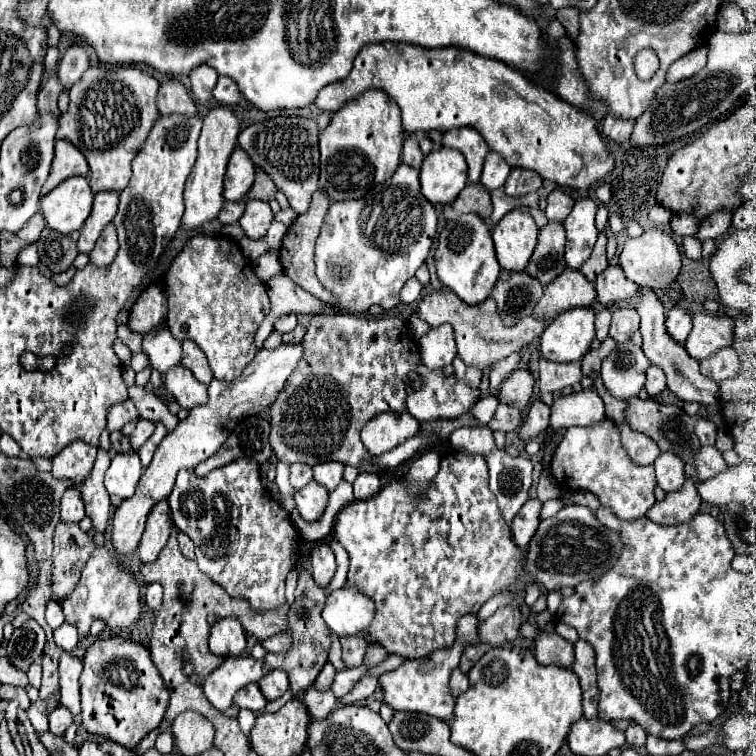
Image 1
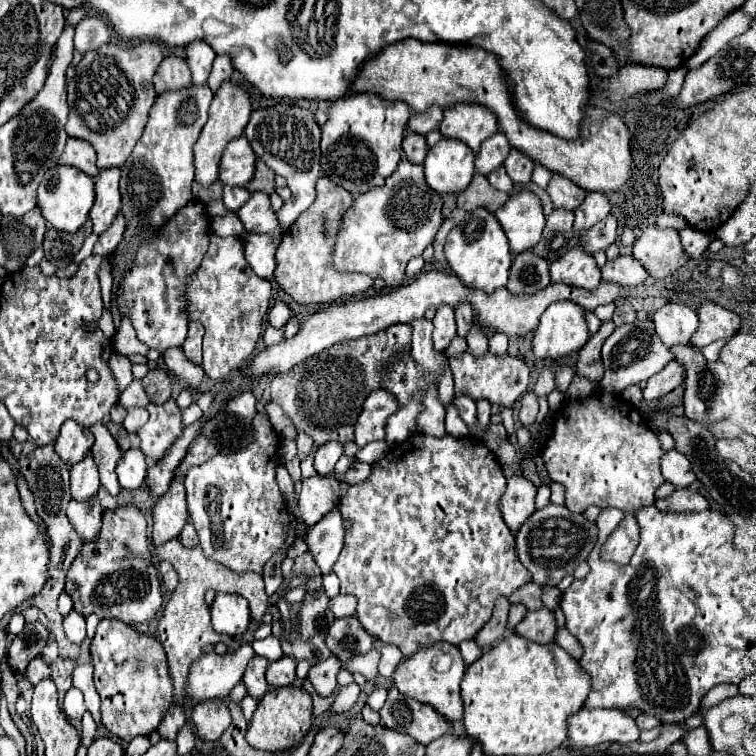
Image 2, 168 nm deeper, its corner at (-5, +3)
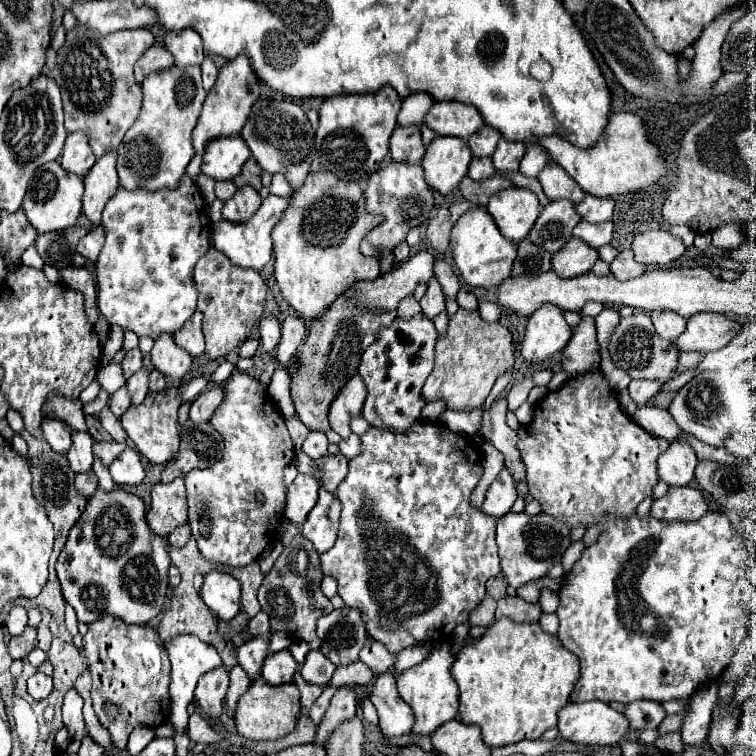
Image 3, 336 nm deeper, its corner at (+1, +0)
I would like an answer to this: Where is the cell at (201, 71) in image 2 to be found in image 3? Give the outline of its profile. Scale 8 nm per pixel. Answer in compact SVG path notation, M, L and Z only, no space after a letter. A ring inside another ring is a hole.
M183 29L183 31L167 31L165 33L165 47L175 57L177 65L199 65L205 59L201 37L195 29Z

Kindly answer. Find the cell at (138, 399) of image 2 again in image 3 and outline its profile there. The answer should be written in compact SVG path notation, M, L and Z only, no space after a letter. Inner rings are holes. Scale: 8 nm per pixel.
M143 367L139 371L135 371L129 379L127 379L127 389L129 395L133 399L133 403L141 403L141 399L145 399L147 395L147 385L149 385L149 371Z

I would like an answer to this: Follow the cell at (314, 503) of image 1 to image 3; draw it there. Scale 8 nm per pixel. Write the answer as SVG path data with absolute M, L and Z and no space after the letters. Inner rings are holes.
M299 473L287 489L287 507L283 511L285 519L301 527L305 523L305 515L309 515L313 503L317 501L317 491L319 491L317 479Z

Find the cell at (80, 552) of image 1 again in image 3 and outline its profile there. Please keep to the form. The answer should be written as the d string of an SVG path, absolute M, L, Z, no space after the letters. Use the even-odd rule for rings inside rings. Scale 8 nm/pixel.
M93 469L89 473L79 473L77 479L75 479L75 483L77 483L77 489L81 491L81 495L91 497L93 491L97 489L97 475L95 475Z

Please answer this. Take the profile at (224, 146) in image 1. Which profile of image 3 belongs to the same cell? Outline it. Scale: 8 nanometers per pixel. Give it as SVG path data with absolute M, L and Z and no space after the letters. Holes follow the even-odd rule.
M245 55L235 57L227 65L219 69L217 83L207 93L207 99L203 103L203 111L199 115L199 121L193 129L193 147L195 151L203 153L207 141L219 137L219 135L235 135L241 131L241 127L247 121L247 115L251 111L251 105L259 99L259 79Z

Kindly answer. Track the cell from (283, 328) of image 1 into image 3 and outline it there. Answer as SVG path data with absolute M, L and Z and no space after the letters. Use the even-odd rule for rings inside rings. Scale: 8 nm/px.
M269 315L269 317L263 317L261 323L259 323L259 337L261 337L261 347L265 353L273 353L277 343L279 343L279 337L281 337L281 325L277 321L277 317Z

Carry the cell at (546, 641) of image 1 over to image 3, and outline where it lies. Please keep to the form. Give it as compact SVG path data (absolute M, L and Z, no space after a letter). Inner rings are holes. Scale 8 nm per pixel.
M503 597L497 601L497 617L509 617L511 621L539 621L541 617L541 607L539 603L527 603L521 597Z

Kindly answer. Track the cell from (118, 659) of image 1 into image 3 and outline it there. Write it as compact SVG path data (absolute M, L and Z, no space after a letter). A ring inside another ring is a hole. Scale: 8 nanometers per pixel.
M103 617L95 623L89 625L87 635L83 637L83 653L85 661L89 665L89 673L93 677L93 689L91 689L91 699L93 699L93 709L101 721L101 725L111 733L113 745L117 749L127 747L127 739L131 731L137 725L149 725L149 727L159 727L165 723L165 707L169 707L169 659L165 655L165 647L157 635L157 631L149 625L129 625L117 617ZM105 703L111 703L121 709L121 715L109 717L105 713Z

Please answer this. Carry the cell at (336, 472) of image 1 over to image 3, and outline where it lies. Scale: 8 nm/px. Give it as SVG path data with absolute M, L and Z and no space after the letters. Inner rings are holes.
M311 431L303 443L303 451L311 457L311 459L321 459L321 455L327 453L327 437L321 431Z

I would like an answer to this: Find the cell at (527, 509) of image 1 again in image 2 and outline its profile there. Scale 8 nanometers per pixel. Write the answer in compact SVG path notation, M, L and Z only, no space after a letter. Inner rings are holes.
M505 472L505 476L507 476L507 492L499 506L505 524L511 528L513 534L517 534L523 522L527 522L531 514L537 510L535 508L537 488L525 476L515 476L515 472Z

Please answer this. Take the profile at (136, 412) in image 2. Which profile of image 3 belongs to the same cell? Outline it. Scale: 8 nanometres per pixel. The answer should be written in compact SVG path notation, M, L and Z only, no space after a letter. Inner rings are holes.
M123 385L123 387L119 387L119 389L111 395L111 399L109 399L109 407L111 407L113 415L121 417L121 415L129 409L129 405L131 405L131 397L129 397L129 393L127 393L127 387Z

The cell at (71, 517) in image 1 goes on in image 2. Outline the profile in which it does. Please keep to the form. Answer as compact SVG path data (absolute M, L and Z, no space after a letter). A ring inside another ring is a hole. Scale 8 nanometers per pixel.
M93 456L81 460L71 468L71 496L73 500L89 500L99 490L99 472L95 468Z

